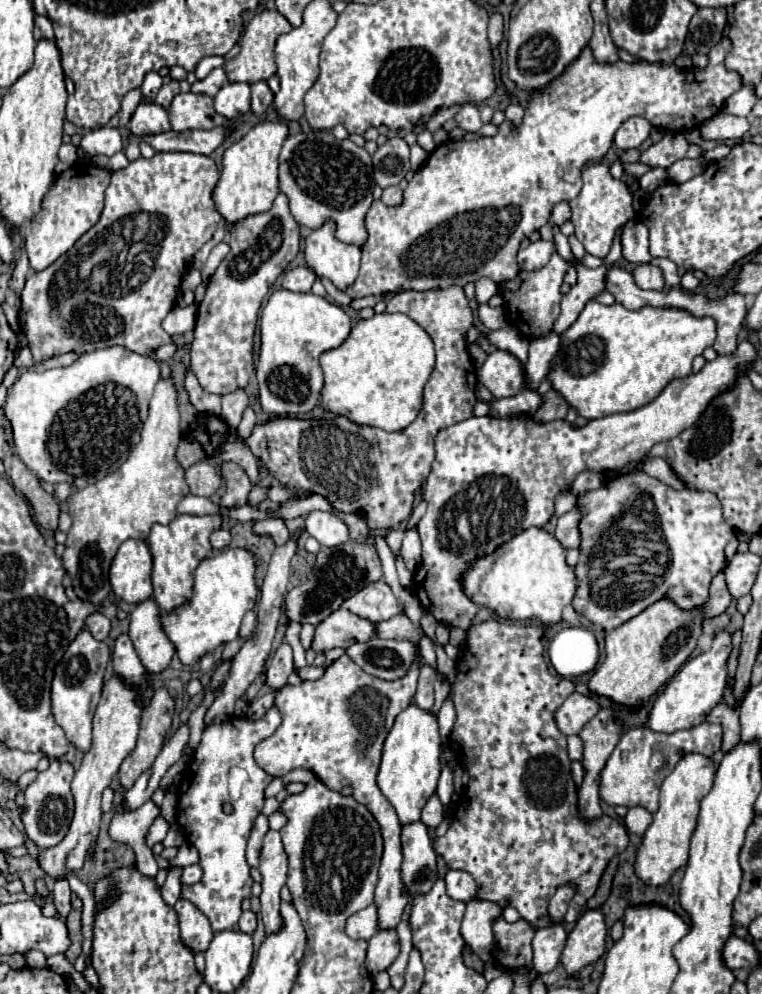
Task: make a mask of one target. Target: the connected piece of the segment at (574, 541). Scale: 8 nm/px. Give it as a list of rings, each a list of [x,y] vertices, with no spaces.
[[[580,508],[570,510],[568,514],[558,518],[554,536],[560,540],[564,548],[576,548],[580,546],[580,532],[578,532],[578,516],[582,516]]]

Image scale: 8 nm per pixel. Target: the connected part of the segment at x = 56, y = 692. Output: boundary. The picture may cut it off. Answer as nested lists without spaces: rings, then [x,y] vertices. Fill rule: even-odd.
[[[82,630],[70,644],[70,648],[64,652],[62,660],[54,670],[52,714],[56,722],[64,728],[68,740],[80,752],[88,752],[92,744],[92,718],[102,694],[104,672],[108,662],[110,662],[110,648],[104,642],[94,640],[94,636],[88,630]]]

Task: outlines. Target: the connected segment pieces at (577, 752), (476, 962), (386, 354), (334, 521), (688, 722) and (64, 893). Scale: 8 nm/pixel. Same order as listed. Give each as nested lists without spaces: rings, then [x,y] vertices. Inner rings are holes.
[[[568,736],[568,754],[572,760],[582,760],[582,750],[584,750],[584,744],[580,740],[580,736]]]
[[[470,948],[464,950],[464,964],[466,964],[468,968],[474,968],[476,972],[484,972],[484,966],[486,966],[486,962],[484,962],[480,956],[476,956]]]
[[[374,314],[370,320],[360,320],[338,348],[326,350],[320,356],[320,366],[324,372],[320,406],[324,410],[336,416],[346,416],[354,424],[402,430],[416,420],[422,408],[422,390],[434,368],[434,344],[426,330],[406,314]]]
[[[310,512],[304,520],[306,532],[322,546],[338,546],[350,540],[346,524],[334,512]]]
[[[720,632],[714,638],[714,644],[708,652],[698,654],[696,658],[690,658],[676,674],[670,678],[662,692],[656,694],[656,700],[652,704],[650,716],[648,716],[648,728],[654,732],[674,734],[684,728],[694,728],[706,720],[710,710],[722,700],[722,690],[726,686],[728,676],[728,656],[730,656],[732,640],[730,634]]]
[[[56,880],[52,896],[54,896],[54,904],[62,918],[68,916],[68,912],[70,912],[70,894],[72,894],[72,890],[68,886],[68,880]]]

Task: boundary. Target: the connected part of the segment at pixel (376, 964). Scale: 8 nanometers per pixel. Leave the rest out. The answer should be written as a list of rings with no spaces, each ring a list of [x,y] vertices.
[[[380,930],[368,940],[368,972],[370,976],[376,976],[378,972],[384,972],[398,956],[400,952],[400,940],[396,930]]]

